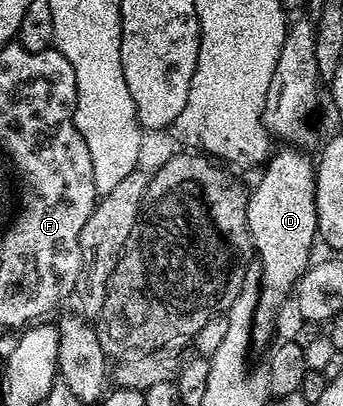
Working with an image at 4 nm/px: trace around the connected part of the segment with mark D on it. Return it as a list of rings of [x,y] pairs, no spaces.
[[[282,147],[278,154],[265,162],[261,170],[262,178],[252,189],[246,203],[246,226],[250,232],[250,244],[256,254],[259,266],[264,257],[270,259],[270,247],[284,247],[282,257],[290,261],[302,261],[305,265],[296,267],[296,275],[301,277],[311,264],[310,248],[316,245],[318,224],[316,223],[316,203],[314,202],[315,162],[305,157],[298,147]]]

